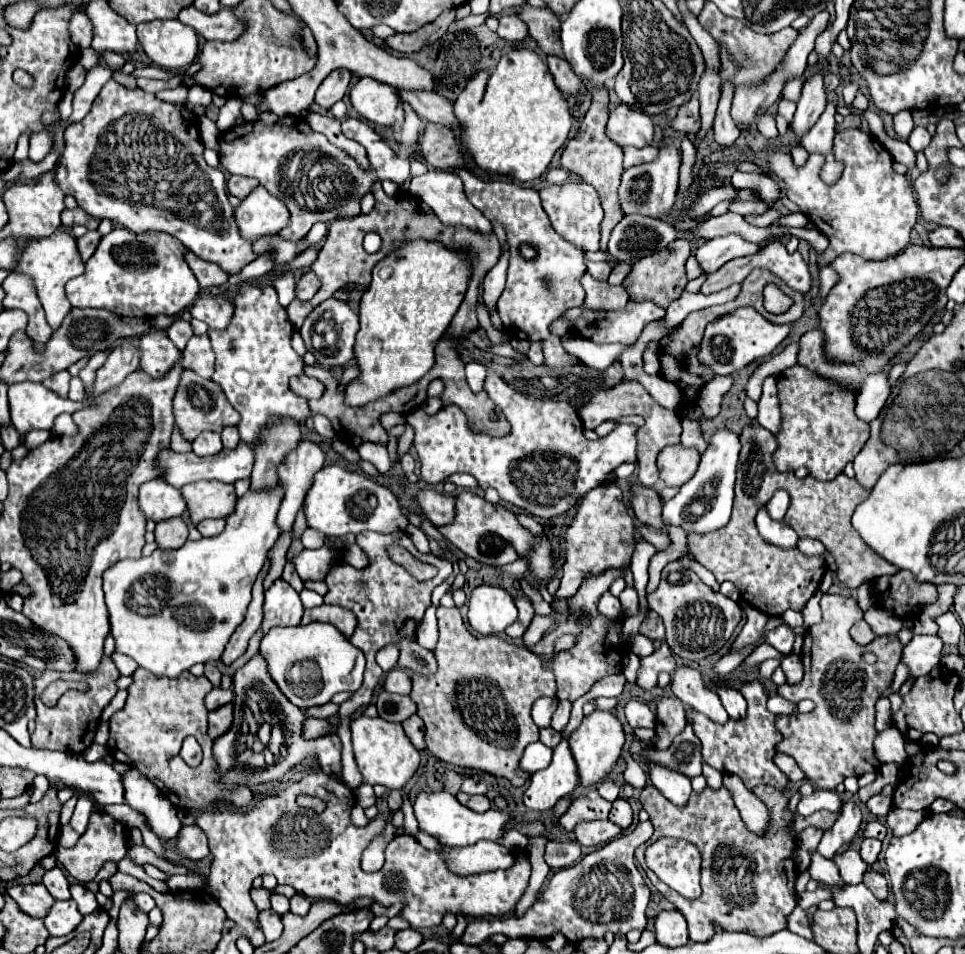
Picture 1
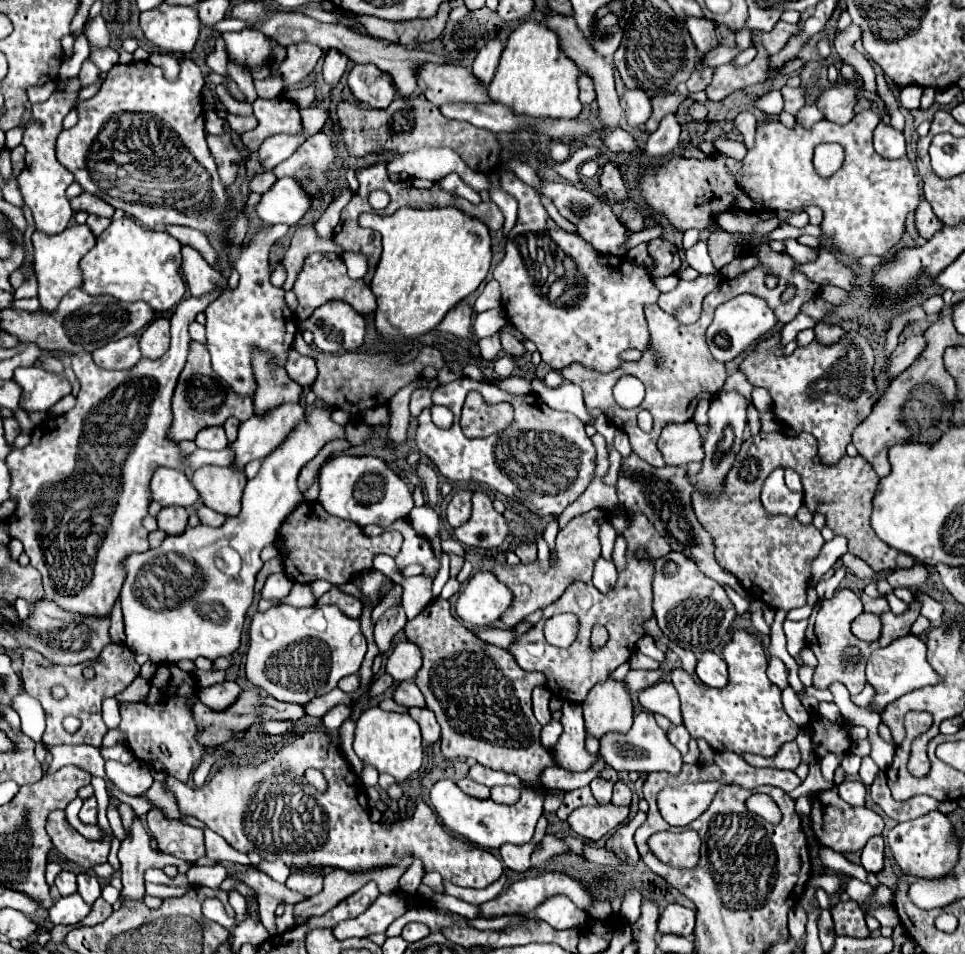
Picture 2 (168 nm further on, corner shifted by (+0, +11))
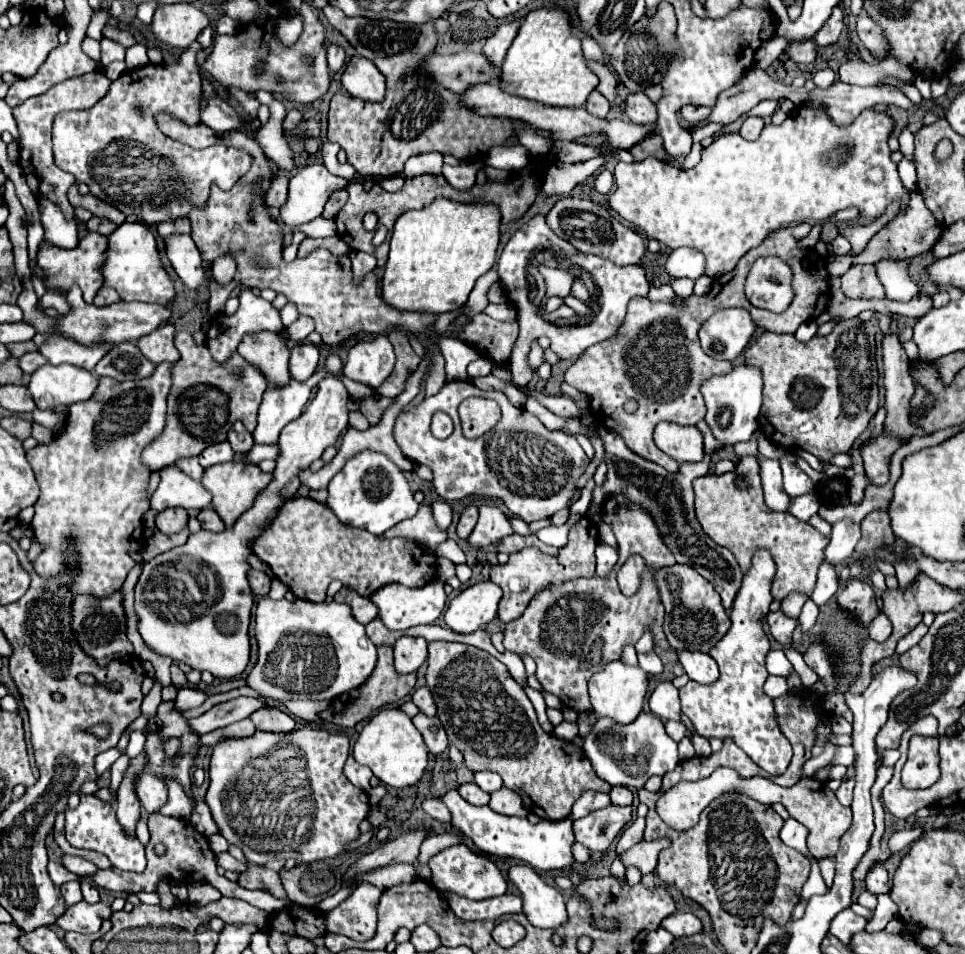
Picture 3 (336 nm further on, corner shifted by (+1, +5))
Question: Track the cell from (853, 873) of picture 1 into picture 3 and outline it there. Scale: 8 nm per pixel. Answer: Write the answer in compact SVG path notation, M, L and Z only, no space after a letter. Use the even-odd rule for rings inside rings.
M880 896L874 918L866 924L866 932L880 932L886 928L890 920L898 918L898 906L892 902L890 896Z

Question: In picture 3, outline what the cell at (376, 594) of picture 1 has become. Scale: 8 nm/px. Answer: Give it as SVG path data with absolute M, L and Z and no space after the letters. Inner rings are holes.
M428 502L420 504L420 510L414 518L396 524L394 530L388 530L388 534L384 534L384 536L416 538L416 542L424 542L424 546L432 546L432 550L436 550L436 546L448 538L446 530L440 530L436 526L436 522L432 518L432 508Z

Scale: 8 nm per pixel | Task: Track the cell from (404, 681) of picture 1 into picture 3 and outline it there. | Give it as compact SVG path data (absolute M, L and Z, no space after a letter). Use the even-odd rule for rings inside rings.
M402 636L394 644L394 664L400 674L416 672L428 658L428 642L424 638Z

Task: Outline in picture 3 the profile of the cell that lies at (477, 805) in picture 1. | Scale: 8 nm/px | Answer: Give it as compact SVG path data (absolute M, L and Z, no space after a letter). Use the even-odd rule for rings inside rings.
M462 784L460 788L458 788L458 792L460 792L460 796L466 800L466 802L470 802L470 804L474 804L474 806L484 806L484 804L488 804L490 802L490 794L486 794L482 788L478 788L478 784Z

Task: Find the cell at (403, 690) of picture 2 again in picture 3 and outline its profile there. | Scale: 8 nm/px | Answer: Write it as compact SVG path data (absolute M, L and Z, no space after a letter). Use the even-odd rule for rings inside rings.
M418 688L414 694L412 694L412 702L420 708L420 712L428 714L428 716L436 716L436 704L434 704L434 698L432 698L432 692L428 688Z

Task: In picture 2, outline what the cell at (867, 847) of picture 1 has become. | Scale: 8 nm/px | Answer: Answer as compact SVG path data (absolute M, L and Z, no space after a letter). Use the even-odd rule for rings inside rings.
M873 836L861 850L861 864L867 872L877 874L883 868L883 836Z

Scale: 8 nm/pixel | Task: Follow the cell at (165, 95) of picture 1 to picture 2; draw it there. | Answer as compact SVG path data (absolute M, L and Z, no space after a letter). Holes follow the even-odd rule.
M153 52L149 56L149 62L159 66L163 70L163 76L167 80L177 80L179 76L179 64L177 64L177 58L171 56L171 54L163 54L163 52Z

